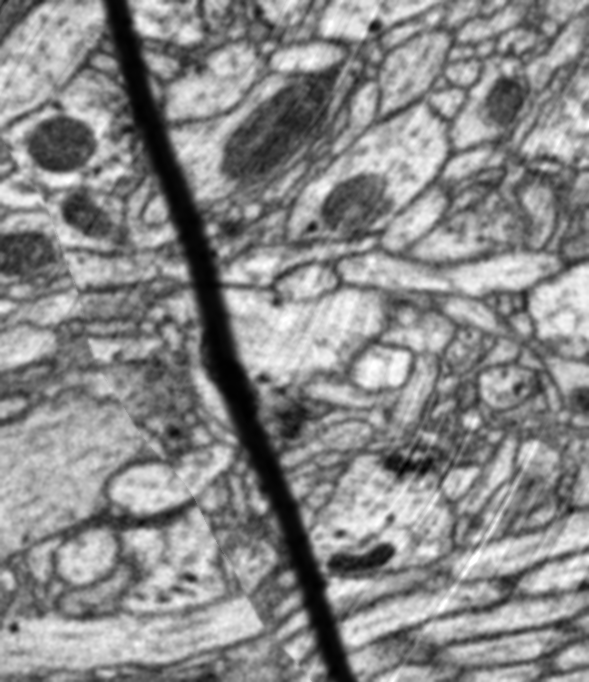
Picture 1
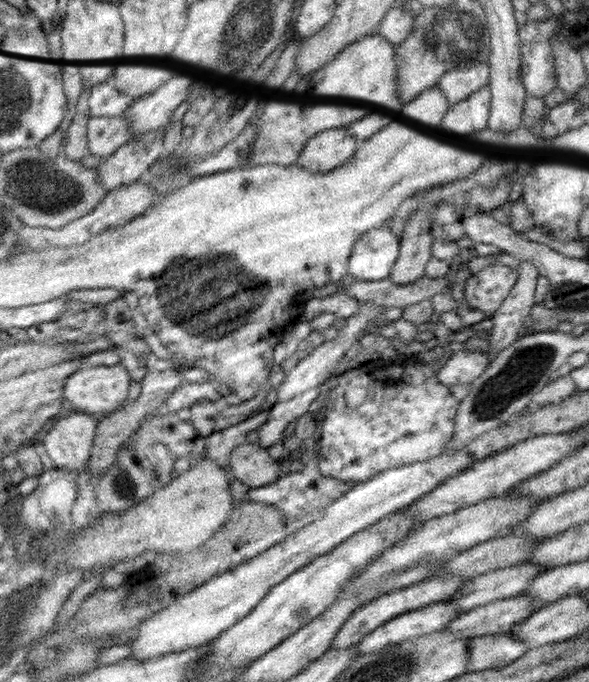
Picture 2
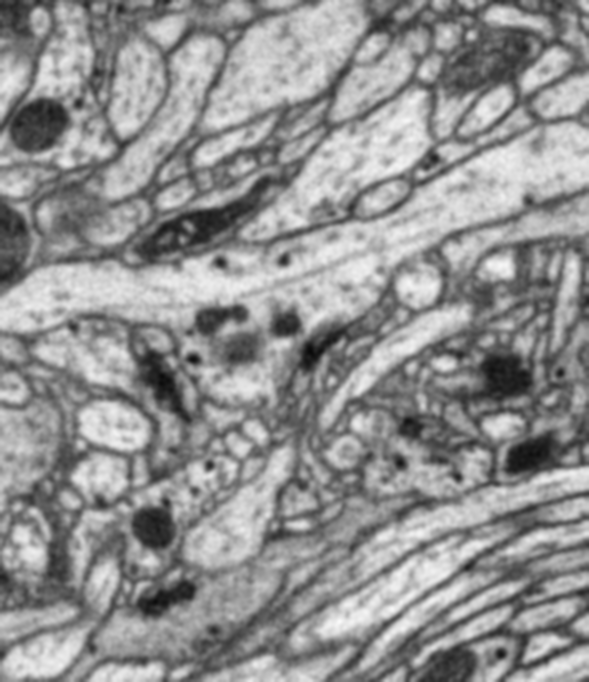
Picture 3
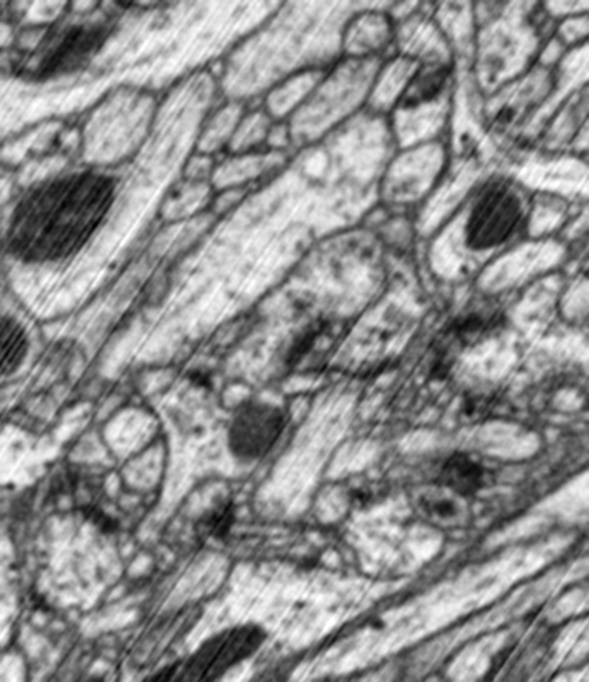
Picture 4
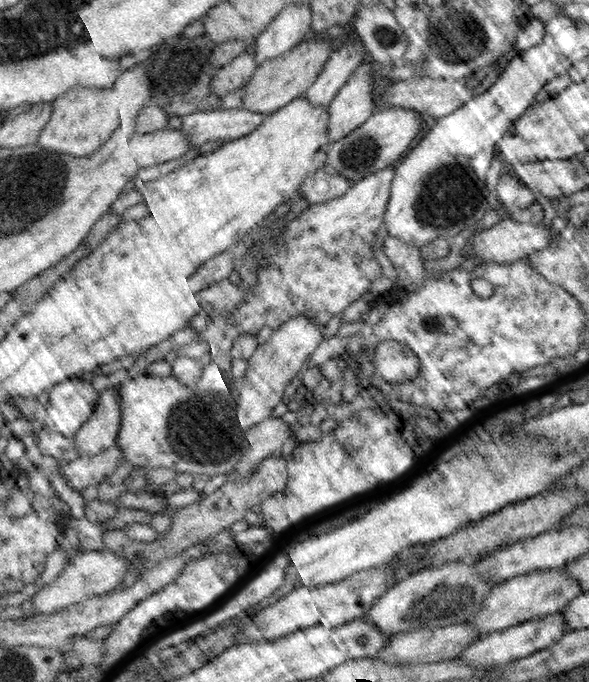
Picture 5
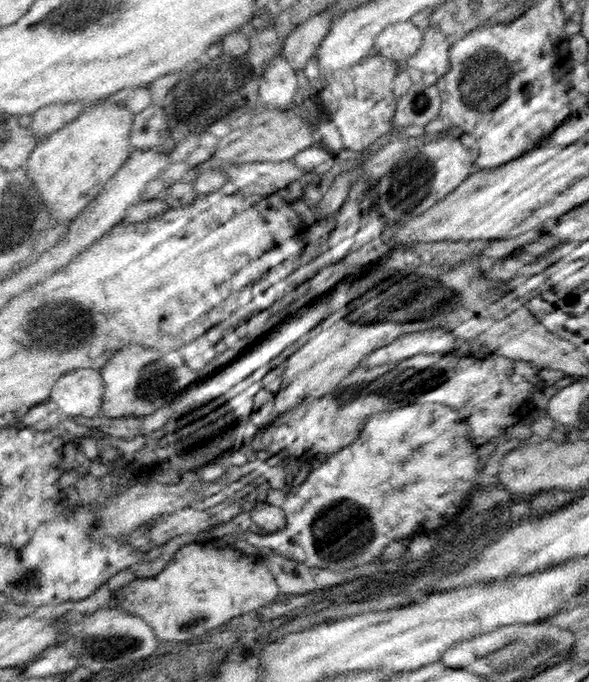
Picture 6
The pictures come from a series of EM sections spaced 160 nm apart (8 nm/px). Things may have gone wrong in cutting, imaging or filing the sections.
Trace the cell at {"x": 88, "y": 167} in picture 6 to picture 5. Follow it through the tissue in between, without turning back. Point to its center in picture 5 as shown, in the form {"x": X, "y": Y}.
{"x": 85, "y": 116}

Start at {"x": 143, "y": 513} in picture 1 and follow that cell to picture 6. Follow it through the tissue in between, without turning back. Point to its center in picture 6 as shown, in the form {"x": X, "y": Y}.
{"x": 80, "y": 394}

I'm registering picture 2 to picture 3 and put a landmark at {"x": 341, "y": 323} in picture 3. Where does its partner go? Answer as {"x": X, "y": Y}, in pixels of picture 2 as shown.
{"x": 312, "y": 286}

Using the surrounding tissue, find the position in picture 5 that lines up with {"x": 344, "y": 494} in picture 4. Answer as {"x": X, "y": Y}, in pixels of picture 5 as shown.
{"x": 280, "y": 468}

